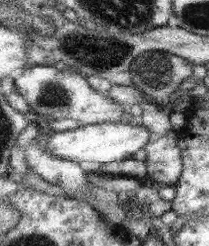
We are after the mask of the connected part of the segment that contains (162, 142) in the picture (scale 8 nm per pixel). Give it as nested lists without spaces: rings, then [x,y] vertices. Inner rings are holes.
[[[170,130],[166,135],[152,139],[146,148],[147,176],[154,185],[175,185],[180,180],[183,158],[178,140],[179,132]]]

